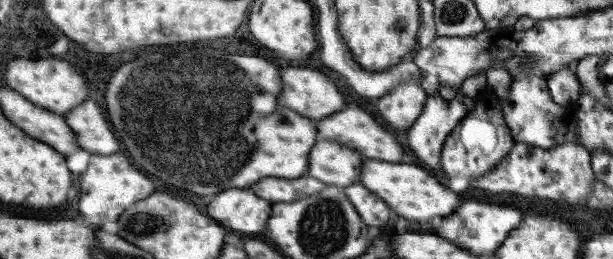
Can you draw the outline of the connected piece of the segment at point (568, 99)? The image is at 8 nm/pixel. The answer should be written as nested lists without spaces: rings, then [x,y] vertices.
[[[571,62],[564,68],[548,74],[546,86],[551,102],[554,104],[575,105],[579,96],[579,84],[575,75],[576,63]]]

